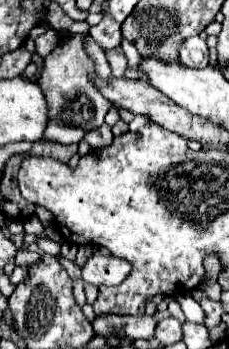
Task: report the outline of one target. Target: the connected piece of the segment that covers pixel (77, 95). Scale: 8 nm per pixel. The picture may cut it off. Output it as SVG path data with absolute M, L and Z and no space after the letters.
M65 34L67 38L57 44L57 48L43 58L43 66L37 78L39 88L43 90L47 108L49 108L49 122L43 134L43 140L61 142L61 144L77 144L85 138L85 132L95 130L103 124L105 114L113 106L103 98L95 82L89 74L95 70L93 58L85 52L85 36L87 34Z

